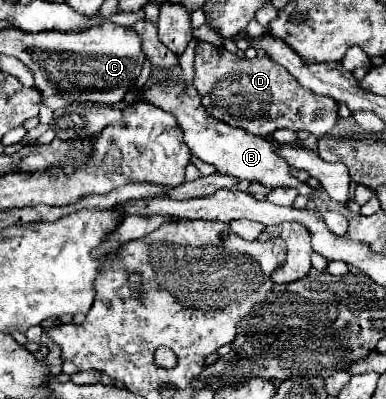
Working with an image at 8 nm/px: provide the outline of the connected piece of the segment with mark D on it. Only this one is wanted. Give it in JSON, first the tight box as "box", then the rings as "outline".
{"box":[194,42,338,138],"outline":[[[198,42],[196,46],[194,86],[200,94],[202,106],[210,110],[210,116],[228,122],[230,126],[246,128],[246,132],[256,136],[268,136],[276,128],[290,128],[308,130],[320,138],[334,128],[338,118],[338,104],[332,98],[318,96],[312,90],[298,86],[294,76],[268,56],[248,60],[208,42]]]}

